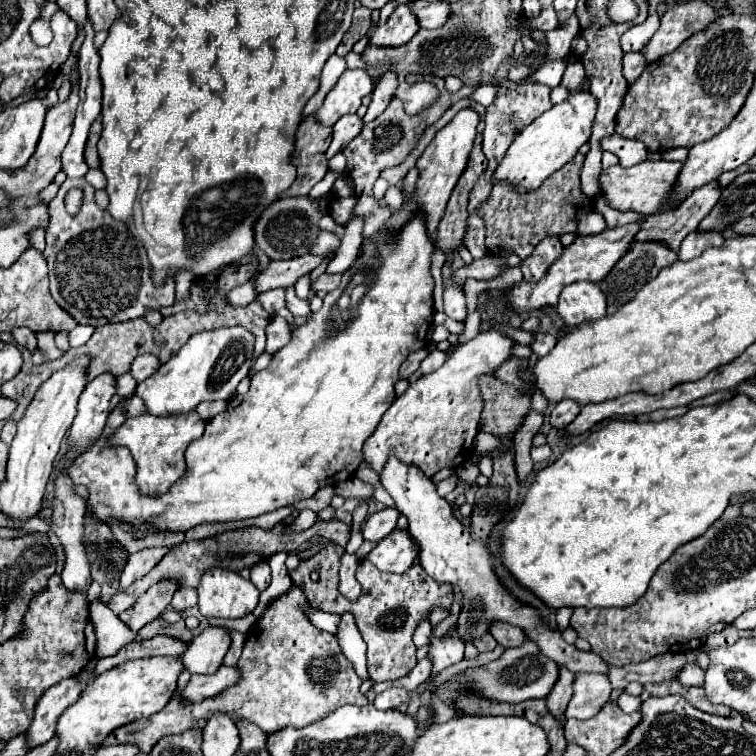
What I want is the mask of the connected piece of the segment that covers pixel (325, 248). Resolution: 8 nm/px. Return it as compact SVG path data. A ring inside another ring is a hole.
M321 231L318 239L314 241L314 247L310 247L310 253L312 255L326 255L330 249L334 249L338 245L340 245L340 239L334 233Z

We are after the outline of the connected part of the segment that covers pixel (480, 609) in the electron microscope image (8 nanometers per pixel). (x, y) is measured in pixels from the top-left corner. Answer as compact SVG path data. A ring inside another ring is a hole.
M390 457L382 477L382 485L388 489L388 493L396 501L396 509L402 511L408 517L408 531L420 545L420 565L422 569L442 583L458 585L462 589L462 613L458 617L458 637L464 641L470 641L474 637L482 637L488 633L488 627L492 621L504 621L510 625L520 627L530 641L538 643L542 653L556 661L560 667L566 667L568 671L580 673L580 671L594 671L604 673L608 671L608 665L602 657L594 655L592 651L578 651L574 645L568 645L558 631L550 631L536 609L526 607L518 603L508 589L498 581L494 569L492 569L492 557L484 543L478 543L472 539L470 531L452 515L450 503L436 493L436 485L418 471L418 467L404 465L396 457Z

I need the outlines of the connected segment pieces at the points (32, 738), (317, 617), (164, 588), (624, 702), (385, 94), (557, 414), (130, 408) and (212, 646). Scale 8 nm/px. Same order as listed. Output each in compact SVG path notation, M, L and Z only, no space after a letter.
M64 679L58 685L50 687L42 699L38 701L38 707L34 711L34 719L32 725L26 731L26 739L28 739L28 749L40 747L44 745L50 737L54 737L56 731L56 721L58 715L62 715L62 711L74 703L82 693L82 683L78 683L76 679Z
M304 609L304 613L308 615L308 619L312 621L314 627L328 631L328 633L336 633L338 623L340 623L340 615L330 615L330 613L322 613L322 611L314 611L314 609Z
M160 579L140 599L136 599L132 609L120 613L120 619L132 631L140 631L146 623L150 623L152 619L160 617L160 613L170 605L170 601L172 601L172 597L174 597L178 587L180 587L178 581Z
M622 693L620 699L618 699L618 705L620 705L626 713L634 713L634 711L640 709L642 699L640 699L640 697L632 697L632 695L628 695L628 693Z
M386 73L386 75L380 79L380 83L376 85L376 89L374 89L374 93L372 93L372 103L370 103L370 107L368 107L368 113L363 117L364 125L366 125L368 121L372 121L374 117L378 117L378 115L382 113L384 105L390 103L390 99L392 99L394 93L396 93L396 85L398 85L396 73Z
M570 399L560 401L560 403L552 409L552 413L550 413L550 425L552 425L554 429L564 429L564 427L568 427L568 425L578 417L580 409L582 409L582 407L580 407L576 401L570 401Z
M132 395L132 397L124 399L120 405L124 407L124 415L126 415L126 417L138 417L138 415L148 413L148 411L146 411L146 405L142 403L142 399L138 399L138 395Z
M208 627L182 653L182 665L190 673L218 671L222 659L230 647L230 637L222 627Z

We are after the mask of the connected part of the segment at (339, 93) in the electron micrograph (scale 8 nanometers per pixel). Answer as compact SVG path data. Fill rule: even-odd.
M346 69L332 91L326 95L324 105L316 111L316 121L326 127L334 127L334 123L346 115L356 113L364 95L372 93L372 79L366 69Z

